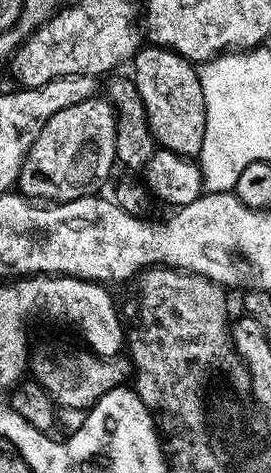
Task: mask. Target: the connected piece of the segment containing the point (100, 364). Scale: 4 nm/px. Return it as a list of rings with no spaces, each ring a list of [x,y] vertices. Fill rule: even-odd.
[[[39,348],[30,353],[29,372],[40,386],[55,400],[60,409],[91,408],[109,390],[120,387],[128,379],[129,368],[119,358],[104,358],[90,350],[83,352],[54,352],[51,348]]]

